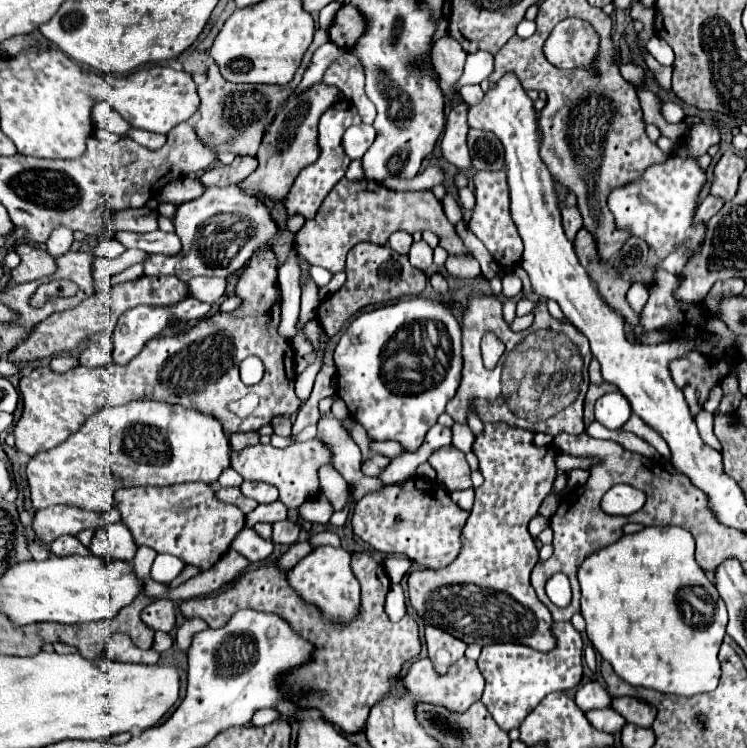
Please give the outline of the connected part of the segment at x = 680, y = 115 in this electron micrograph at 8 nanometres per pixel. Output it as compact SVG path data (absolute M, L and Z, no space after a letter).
M671 100L663 102L663 106L661 106L661 112L663 112L663 116L665 116L665 120L667 120L667 122L681 122L681 120L685 118L685 112L683 112L683 108L681 108L679 104L671 102Z

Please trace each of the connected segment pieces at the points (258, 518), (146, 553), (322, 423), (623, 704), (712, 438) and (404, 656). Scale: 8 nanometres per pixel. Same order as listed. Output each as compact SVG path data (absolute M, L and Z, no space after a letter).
M271 502L271 504L263 504L263 506L257 506L253 512L247 514L247 524L245 526L253 526L257 522L279 522L279 520L285 520L287 518L287 508L283 502Z
M147 546L137 548L137 554L133 558L133 572L137 574L137 578L141 578L141 580L149 578L149 568L151 568L155 556L157 556L157 552L153 548L147 548Z
M321 414L317 430L319 430L317 438L325 442L325 446L329 446L331 450L331 464L341 472L341 476L348 483L353 485L355 500L360 500L365 494L375 492L383 486L381 480L367 478L361 474L361 450L353 442L349 432L345 434L345 428L337 418Z
M629 696L613 698L611 708L617 710L627 722L643 726L643 728L649 728L653 724L653 720L655 720L655 714L657 714L655 706L647 704L641 698L629 698Z
M703 408L703 410L695 416L695 422L697 422L697 428L699 428L701 438L703 438L709 446L713 446L715 450L721 452L721 442L719 442L717 436L713 434L713 414Z
M367 552L353 554L353 572L361 582L361 604L357 618L349 624L335 624L325 618L317 606L309 606L287 582L287 572L279 568L279 562L267 562L257 570L249 570L239 576L231 586L217 594L193 598L181 602L181 612L185 618L199 616L209 628L221 628L229 622L231 614L241 608L251 608L259 612L275 612L285 618L295 632L315 646L315 656L309 664L289 672L283 682L283 690L297 696L303 706L319 708L331 724L339 726L343 732L359 732L369 716L375 702L397 694L401 688L401 668L405 662L413 660L421 652L419 626L411 614L403 620L391 622L385 614L385 594L391 588L391 580L385 568Z

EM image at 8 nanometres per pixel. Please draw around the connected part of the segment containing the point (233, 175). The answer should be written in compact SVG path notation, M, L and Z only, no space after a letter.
M237 156L233 160L233 164L229 166L215 166L209 168L201 174L201 182L203 186L233 186L243 182L253 170L257 168L257 158L255 156Z

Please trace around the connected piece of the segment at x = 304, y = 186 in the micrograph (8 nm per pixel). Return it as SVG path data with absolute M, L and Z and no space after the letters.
M339 100L335 102L323 116L321 116L321 122L319 122L319 148L321 148L321 156L315 164L309 164L305 166L299 176L295 178L295 184L285 200L285 208L287 208L287 214L301 214L305 216L307 220L313 218L323 202L323 198L331 192L331 188L345 176L345 170L349 166L349 158L347 154L343 152L343 146L341 146L341 136L343 132L353 126L353 124L361 124L361 118L357 114L357 108L349 102L349 100Z

